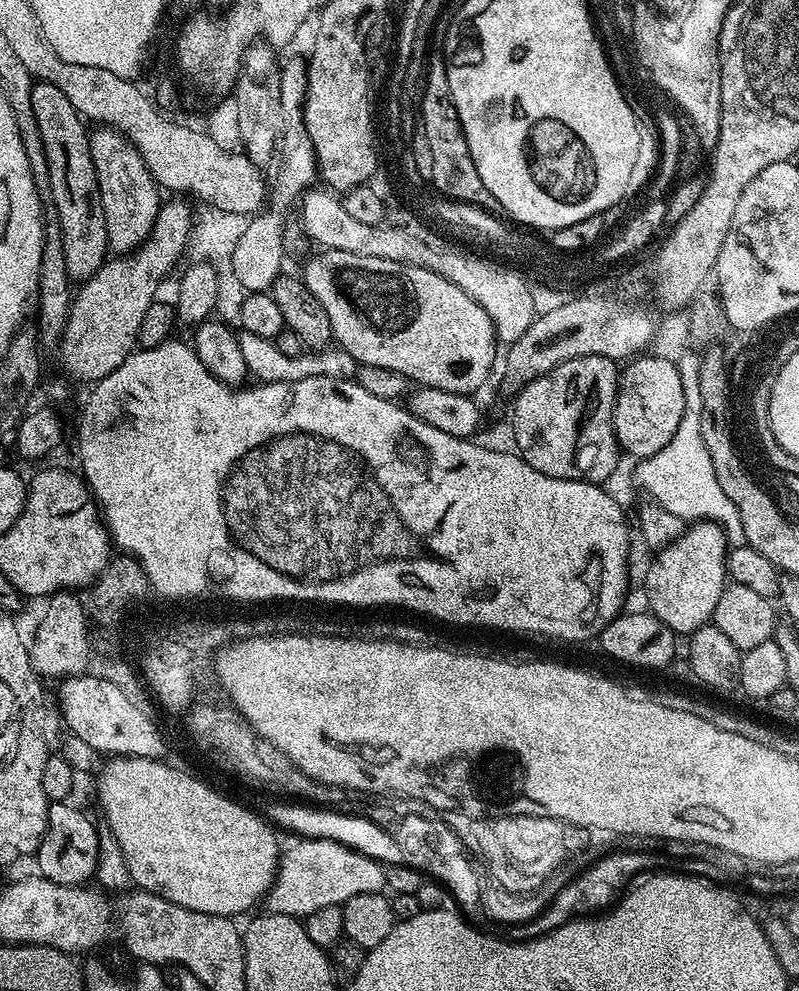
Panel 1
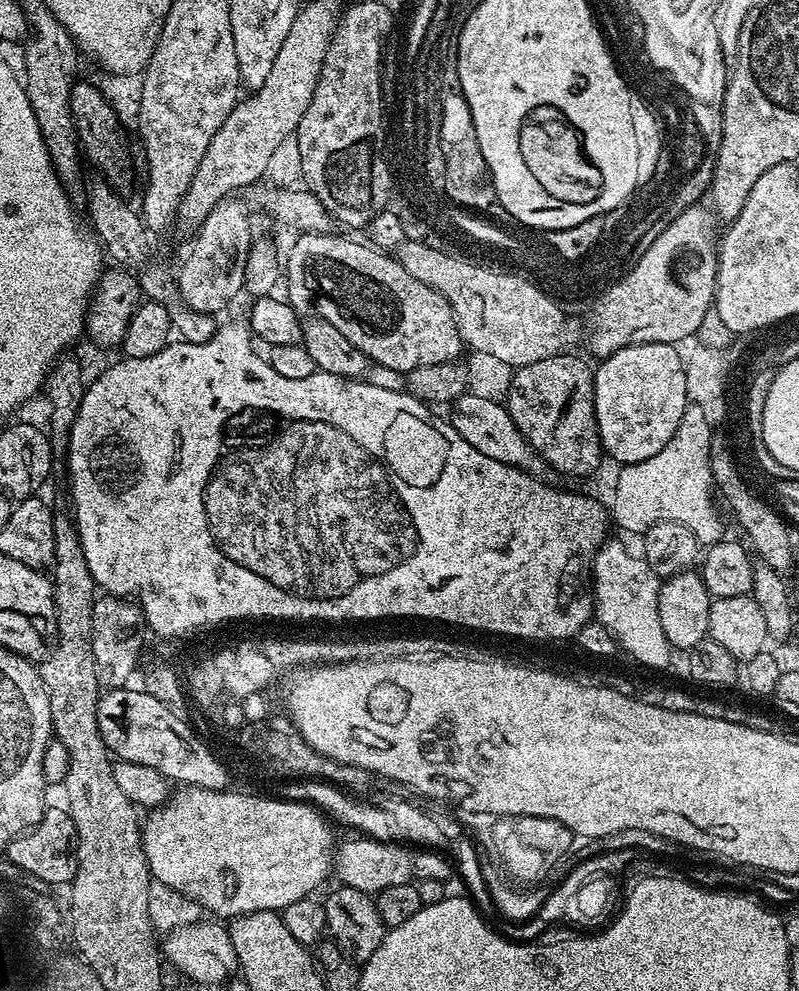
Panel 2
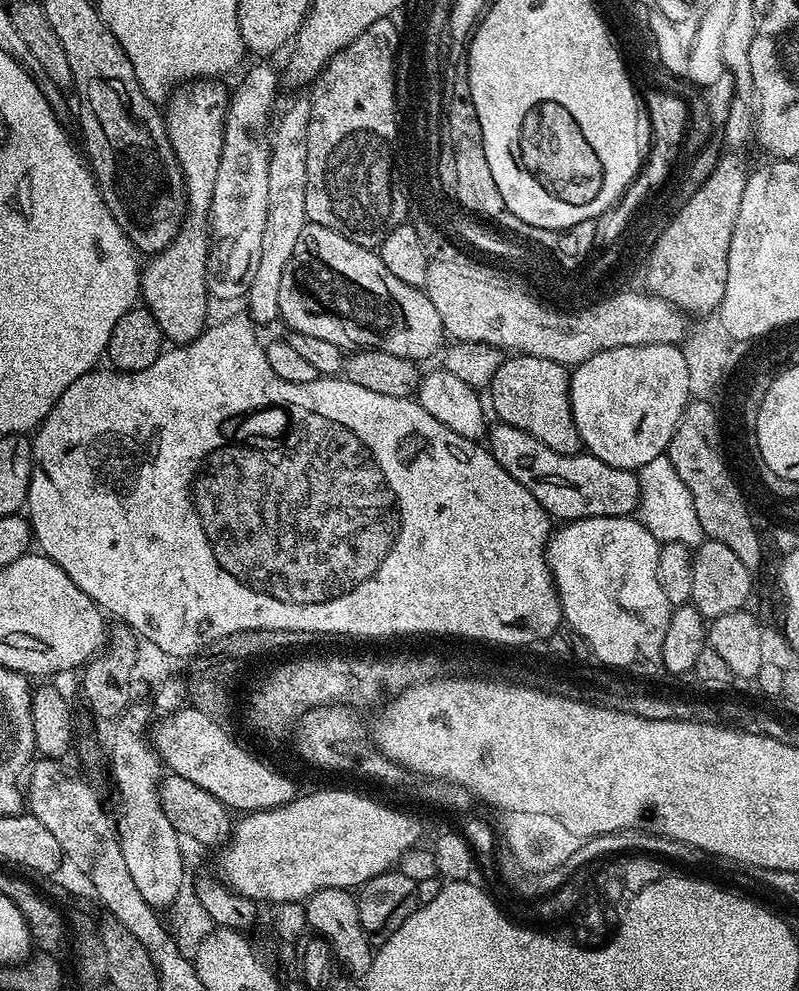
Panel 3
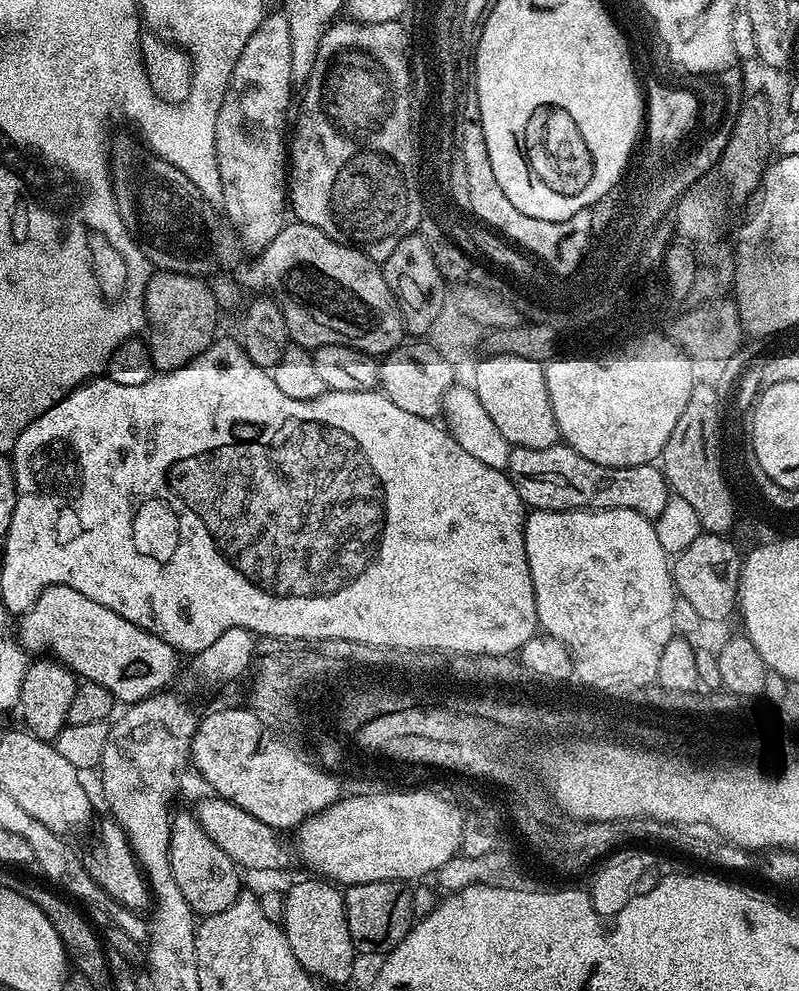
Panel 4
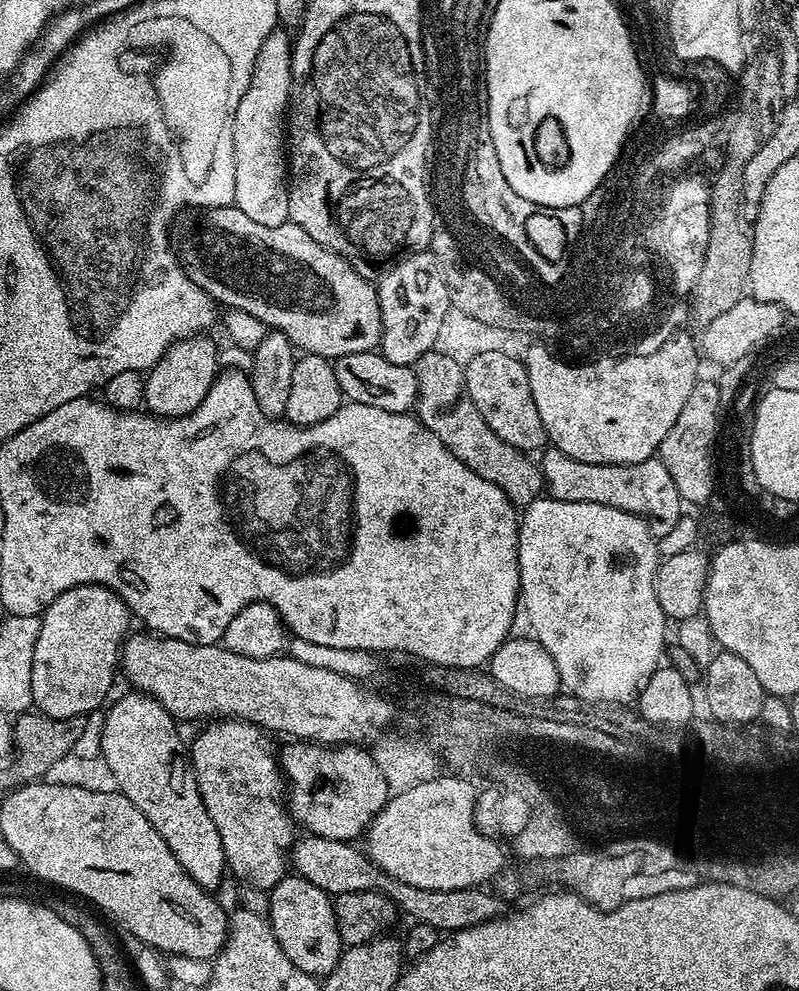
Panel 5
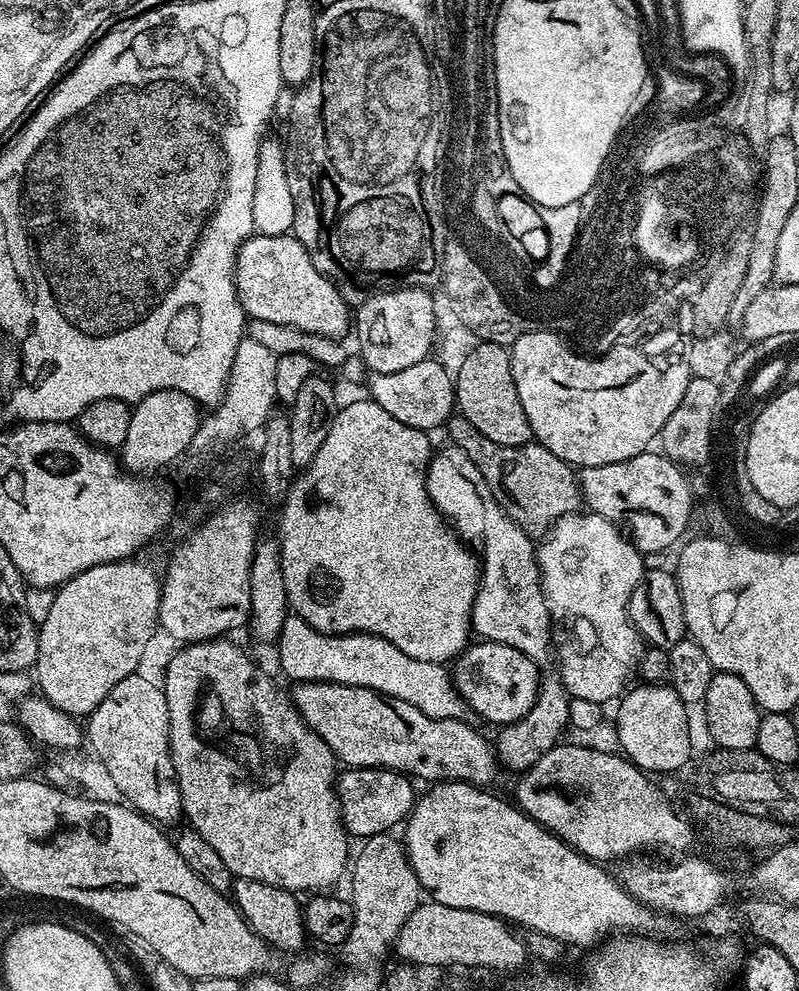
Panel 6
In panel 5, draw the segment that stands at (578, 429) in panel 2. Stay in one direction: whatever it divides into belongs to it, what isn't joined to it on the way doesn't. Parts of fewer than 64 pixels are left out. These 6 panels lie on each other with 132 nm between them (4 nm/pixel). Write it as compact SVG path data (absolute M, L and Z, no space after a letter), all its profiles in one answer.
M489 350L474 353L464 364L464 377L470 402L478 406L478 414L486 418L486 426L490 426L502 442L510 442L510 446L529 454L539 453L549 443L542 418L538 415L538 406L534 406L534 394L530 394L530 378L524 369L523 359Z

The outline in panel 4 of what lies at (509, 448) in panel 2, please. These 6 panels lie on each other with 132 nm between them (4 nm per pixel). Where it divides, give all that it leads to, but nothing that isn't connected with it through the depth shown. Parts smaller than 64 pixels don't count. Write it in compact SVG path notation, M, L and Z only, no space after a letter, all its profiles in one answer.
M563 442L546 450L512 448L506 471L525 505L538 512L625 508L655 522L662 510L666 510L670 495L664 474L655 463L625 468L598 466L590 462L590 458L582 458L582 454L578 454Z

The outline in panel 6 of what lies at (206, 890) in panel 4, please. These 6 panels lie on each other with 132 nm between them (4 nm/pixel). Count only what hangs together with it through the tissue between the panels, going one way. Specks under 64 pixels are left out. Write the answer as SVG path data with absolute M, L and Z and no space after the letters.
M141 674L127 676L102 702L92 711L86 720L86 740L92 743L95 755L104 764L113 779L115 791L137 812L144 813L149 820L155 820L161 826L169 826L176 819L181 819L184 807L178 790L178 782L172 765L170 742L168 741L168 711L163 687Z

